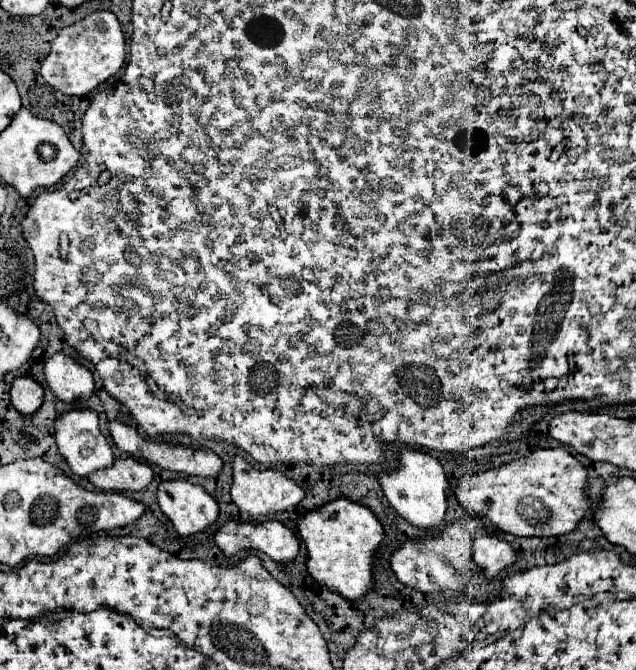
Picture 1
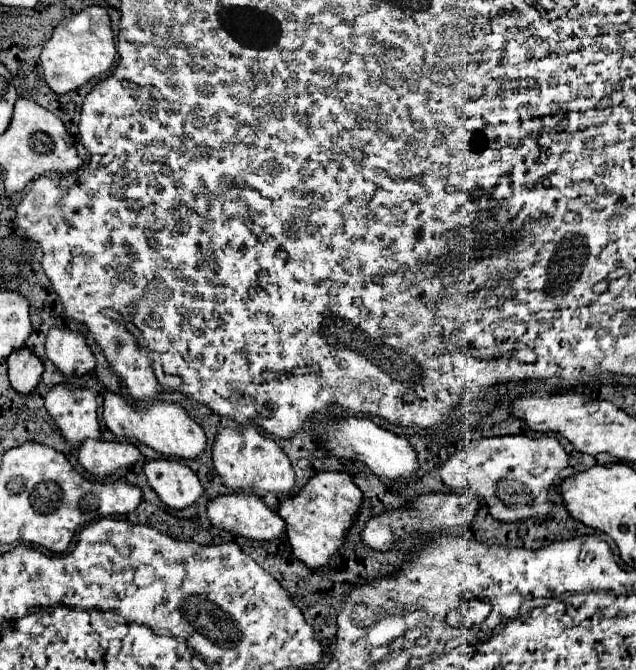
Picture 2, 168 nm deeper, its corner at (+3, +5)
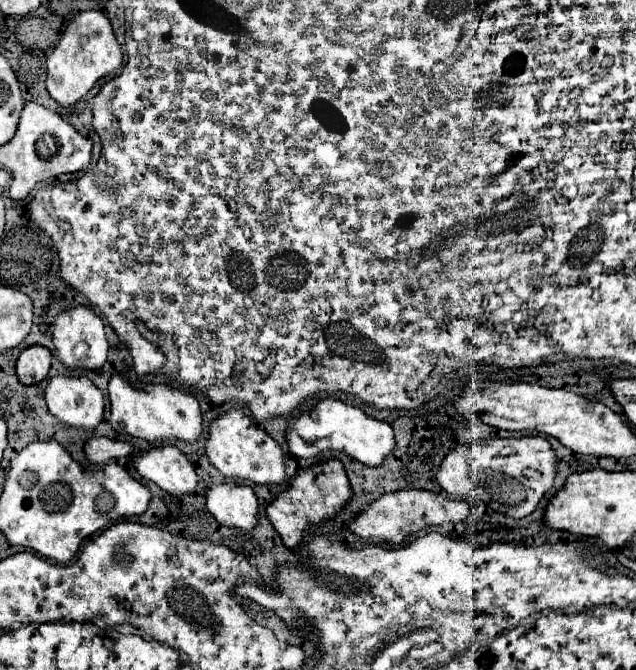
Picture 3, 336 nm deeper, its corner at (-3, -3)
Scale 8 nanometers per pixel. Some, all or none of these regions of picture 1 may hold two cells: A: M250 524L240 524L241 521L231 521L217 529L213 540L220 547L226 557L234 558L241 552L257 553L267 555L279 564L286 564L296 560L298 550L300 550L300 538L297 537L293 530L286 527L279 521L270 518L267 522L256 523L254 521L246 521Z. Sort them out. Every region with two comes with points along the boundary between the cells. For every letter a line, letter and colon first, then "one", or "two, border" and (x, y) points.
A: one

